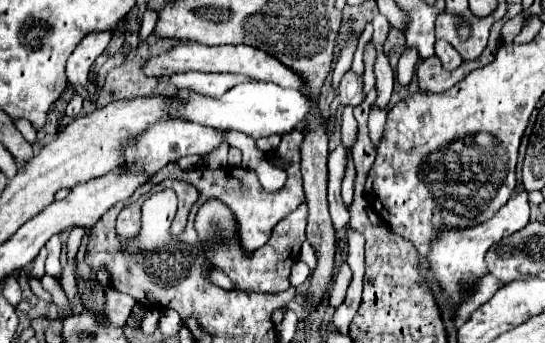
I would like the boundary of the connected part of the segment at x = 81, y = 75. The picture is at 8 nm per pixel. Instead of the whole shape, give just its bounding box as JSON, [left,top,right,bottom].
[66,31,112,98]

